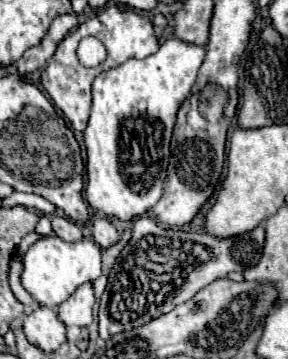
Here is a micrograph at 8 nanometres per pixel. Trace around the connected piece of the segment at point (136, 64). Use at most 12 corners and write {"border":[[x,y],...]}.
{"border":[[168,38],[94,80],[86,200],[158,202],[204,46]]}

